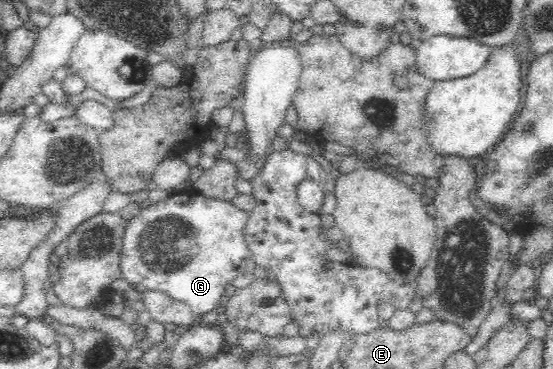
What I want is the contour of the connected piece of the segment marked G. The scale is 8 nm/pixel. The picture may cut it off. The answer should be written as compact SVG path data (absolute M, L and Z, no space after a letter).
M187 188L151 203L127 222L120 251L120 277L131 287L159 290L185 303L199 319L212 310L220 310L220 299L227 285L243 273L253 273L255 263L243 241L242 231L249 214L231 202L205 197Z

